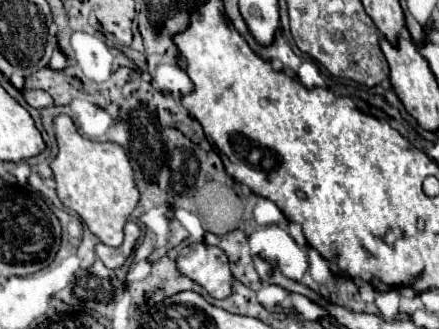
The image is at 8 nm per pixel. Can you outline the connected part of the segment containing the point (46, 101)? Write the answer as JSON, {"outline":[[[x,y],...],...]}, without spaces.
{"outline":[[[23,89],[23,97],[35,109],[43,109],[43,107],[53,105],[51,95],[47,95],[47,91],[41,91],[41,89]]]}

